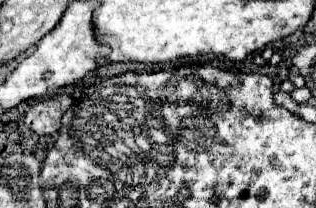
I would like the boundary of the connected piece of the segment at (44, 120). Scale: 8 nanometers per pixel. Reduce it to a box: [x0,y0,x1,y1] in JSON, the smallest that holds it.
[25,94,73,136]

